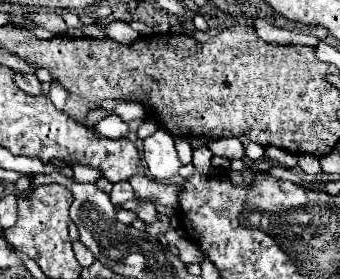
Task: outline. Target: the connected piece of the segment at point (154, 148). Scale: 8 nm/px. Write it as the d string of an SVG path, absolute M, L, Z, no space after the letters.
M161 128L153 136L143 140L143 158L147 162L149 174L157 182L169 180L181 168L181 160L177 156L173 136Z

